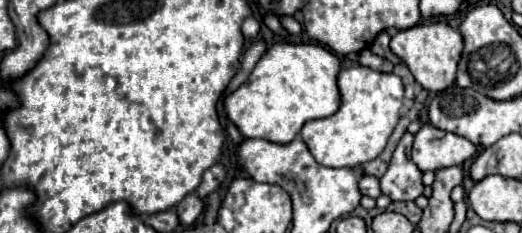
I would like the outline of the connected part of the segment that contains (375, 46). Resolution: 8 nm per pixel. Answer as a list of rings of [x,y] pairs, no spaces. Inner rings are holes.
[[[384,32],[384,34],[380,34],[380,36],[372,42],[370,52],[372,52],[372,54],[376,54],[376,56],[382,56],[382,58],[386,58],[386,60],[390,60],[392,64],[398,64],[398,62],[400,62],[400,58],[396,58],[396,56],[390,52],[388,42],[390,42],[390,36],[388,36],[386,32]]]

